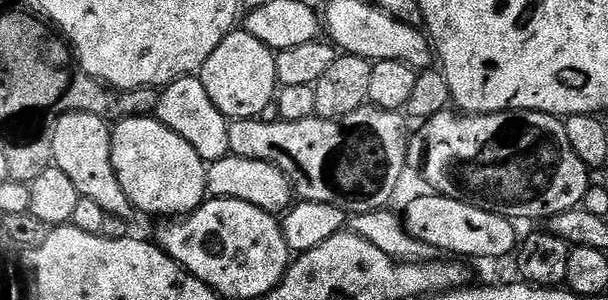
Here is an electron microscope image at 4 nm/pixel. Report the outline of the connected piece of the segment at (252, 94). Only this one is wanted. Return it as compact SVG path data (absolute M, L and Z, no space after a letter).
M234 29L210 53L210 57L200 68L198 78L206 85L206 93L210 93L210 101L218 105L218 109L229 120L255 119L260 117L266 105L277 98L278 84L276 82L276 57L274 52L258 37L249 31Z

